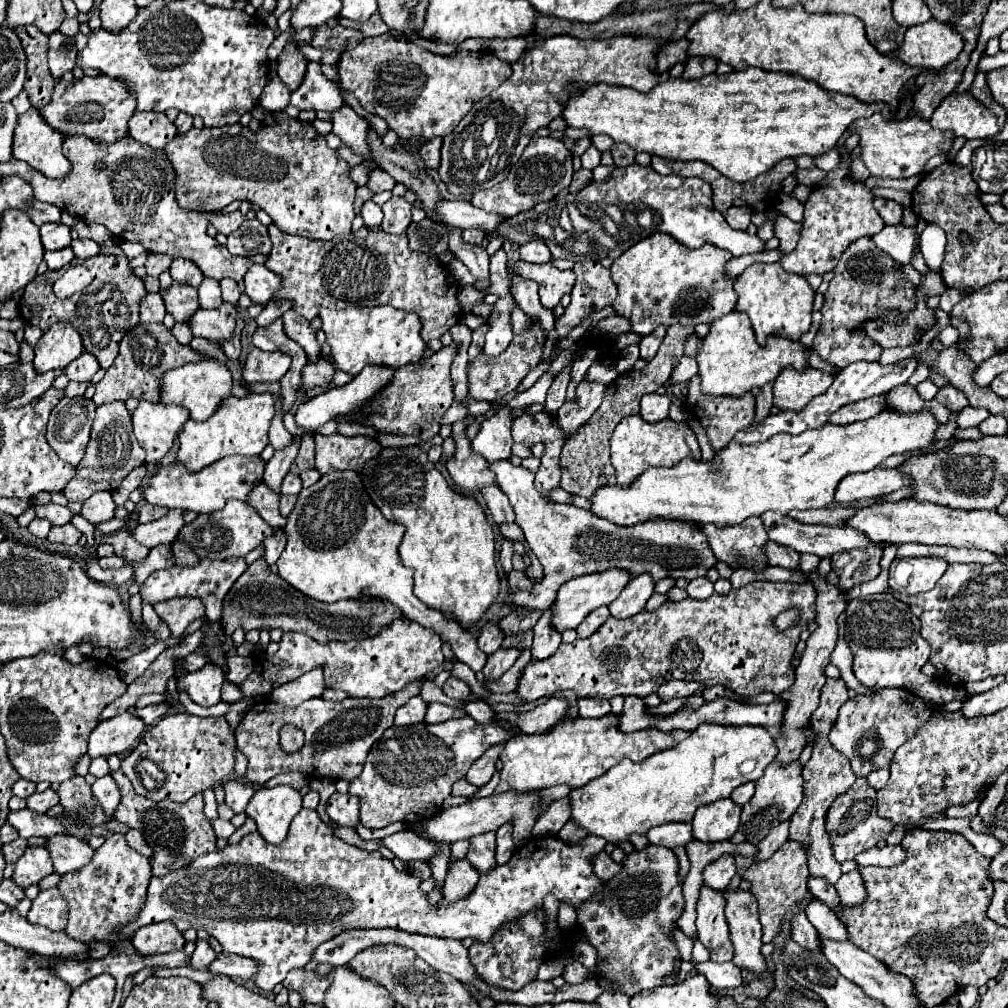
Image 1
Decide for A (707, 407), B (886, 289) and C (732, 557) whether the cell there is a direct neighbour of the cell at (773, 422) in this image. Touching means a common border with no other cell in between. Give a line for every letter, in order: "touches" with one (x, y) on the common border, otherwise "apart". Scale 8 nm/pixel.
A: touches (743, 429)
B: touches (859, 360)
C: apart

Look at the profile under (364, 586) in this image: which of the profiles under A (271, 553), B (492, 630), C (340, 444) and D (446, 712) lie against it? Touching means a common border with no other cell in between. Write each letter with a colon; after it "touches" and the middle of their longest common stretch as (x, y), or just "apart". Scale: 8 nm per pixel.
A: touches (285, 545)
B: touches (480, 649)
C: touches (340, 470)
D: apart

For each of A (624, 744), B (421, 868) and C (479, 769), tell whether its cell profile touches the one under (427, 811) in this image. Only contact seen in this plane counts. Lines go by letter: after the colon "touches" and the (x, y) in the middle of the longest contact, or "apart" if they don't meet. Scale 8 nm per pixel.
A: touches (539, 733)
B: apart
C: touches (480, 757)

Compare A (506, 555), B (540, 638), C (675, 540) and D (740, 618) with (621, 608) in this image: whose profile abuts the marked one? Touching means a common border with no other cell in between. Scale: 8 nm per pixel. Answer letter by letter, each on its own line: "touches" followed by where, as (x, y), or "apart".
A: apart
B: apart
C: touches (645, 573)
D: touches (628, 617)

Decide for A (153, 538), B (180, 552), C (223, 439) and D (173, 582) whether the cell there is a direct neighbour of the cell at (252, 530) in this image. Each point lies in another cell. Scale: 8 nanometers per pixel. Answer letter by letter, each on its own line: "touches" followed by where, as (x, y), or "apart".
A: touches (178, 532)
B: touches (190, 548)
C: apart
D: touches (221, 558)

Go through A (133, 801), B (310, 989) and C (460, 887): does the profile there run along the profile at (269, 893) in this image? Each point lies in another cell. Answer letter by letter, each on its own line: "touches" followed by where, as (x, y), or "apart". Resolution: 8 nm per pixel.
A: touches (184, 865)
B: touches (290, 971)
C: touches (466, 895)

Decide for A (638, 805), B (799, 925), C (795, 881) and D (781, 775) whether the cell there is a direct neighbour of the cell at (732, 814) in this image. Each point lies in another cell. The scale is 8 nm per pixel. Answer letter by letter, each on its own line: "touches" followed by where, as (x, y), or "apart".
A: touches (707, 804)
B: apart
C: apart
D: touches (740, 818)

